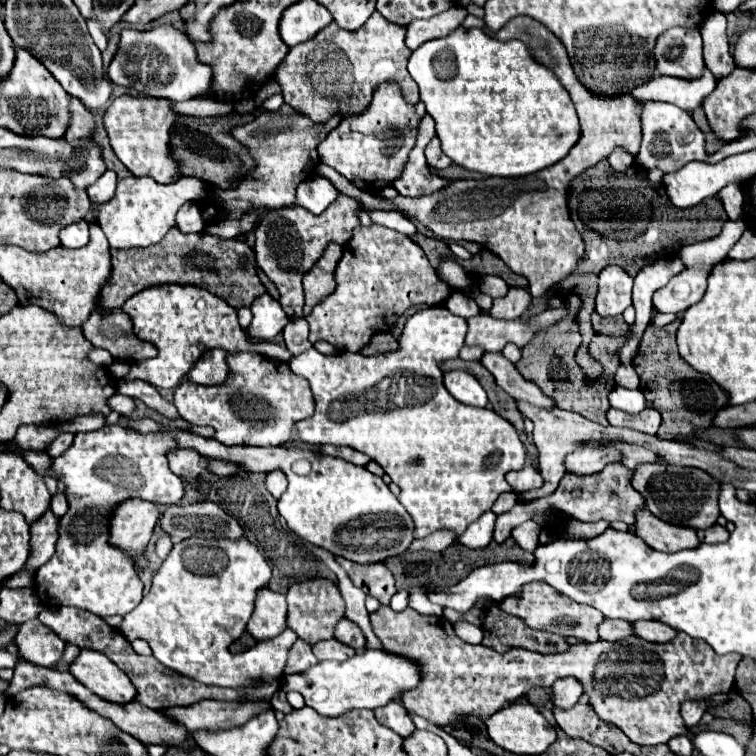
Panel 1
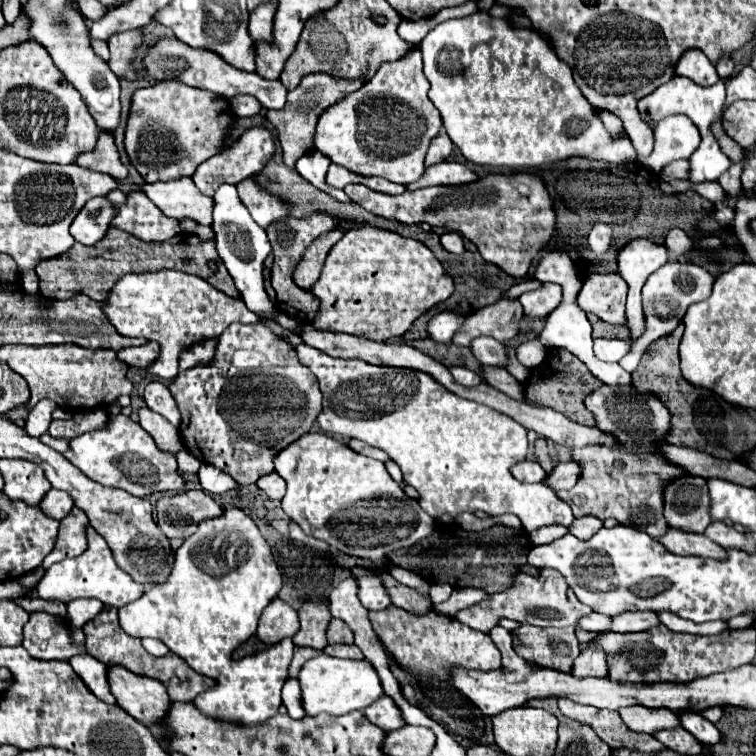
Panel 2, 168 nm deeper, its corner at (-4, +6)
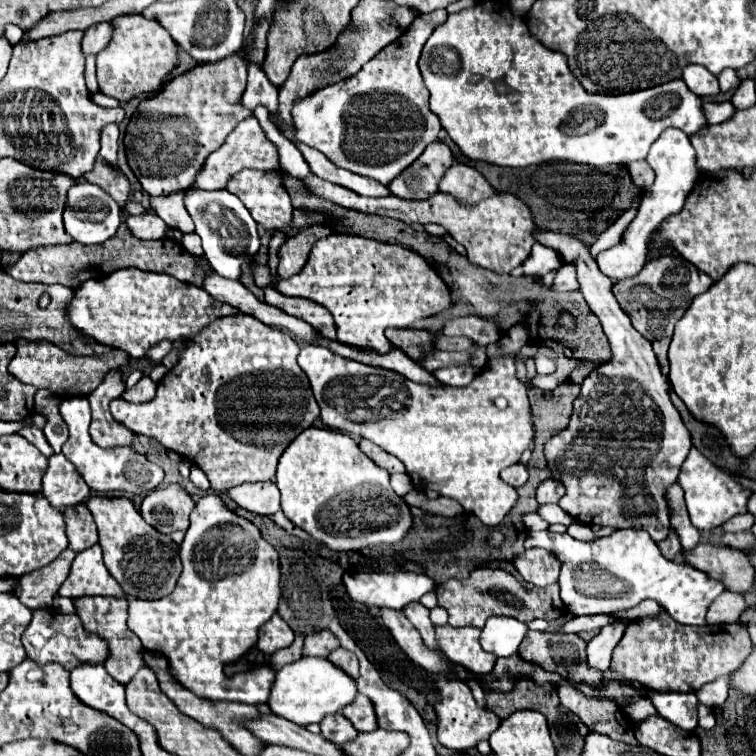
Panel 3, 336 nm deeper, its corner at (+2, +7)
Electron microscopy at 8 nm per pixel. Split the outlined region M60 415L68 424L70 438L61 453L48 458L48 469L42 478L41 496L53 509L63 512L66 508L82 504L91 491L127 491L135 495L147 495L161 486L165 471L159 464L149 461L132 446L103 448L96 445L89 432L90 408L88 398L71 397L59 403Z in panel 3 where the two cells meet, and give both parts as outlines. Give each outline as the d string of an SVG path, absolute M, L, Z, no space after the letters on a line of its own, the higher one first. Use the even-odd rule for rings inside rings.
M71 397L59 403L60 415L68 424L70 438L67 439L61 452L73 468L90 487L91 491L111 492L127 491L135 495L147 495L161 486L165 471L159 464L149 461L146 455L138 453L132 446L116 446L103 448L96 445L89 432L90 408L88 398Z
M62 452L48 458L48 469L42 478L41 496L53 509L63 512L66 508L82 504L90 493L90 487Z

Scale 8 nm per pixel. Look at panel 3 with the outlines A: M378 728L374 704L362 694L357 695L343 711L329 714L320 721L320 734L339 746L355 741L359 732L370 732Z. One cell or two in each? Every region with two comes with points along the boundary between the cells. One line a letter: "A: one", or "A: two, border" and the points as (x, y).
A: two, border (341, 711), (350, 722), (358, 732)

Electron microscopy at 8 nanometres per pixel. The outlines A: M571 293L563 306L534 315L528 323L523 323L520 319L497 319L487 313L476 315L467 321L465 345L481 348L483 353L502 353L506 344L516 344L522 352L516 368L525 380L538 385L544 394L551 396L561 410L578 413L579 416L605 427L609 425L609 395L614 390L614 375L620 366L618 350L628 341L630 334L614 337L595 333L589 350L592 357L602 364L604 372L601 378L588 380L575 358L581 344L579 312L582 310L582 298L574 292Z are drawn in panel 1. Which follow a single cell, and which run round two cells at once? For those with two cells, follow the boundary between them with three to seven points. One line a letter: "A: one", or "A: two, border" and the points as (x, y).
A: two, border (565, 302), (566, 311), (563, 316), (550, 325), (539, 328), (521, 349)

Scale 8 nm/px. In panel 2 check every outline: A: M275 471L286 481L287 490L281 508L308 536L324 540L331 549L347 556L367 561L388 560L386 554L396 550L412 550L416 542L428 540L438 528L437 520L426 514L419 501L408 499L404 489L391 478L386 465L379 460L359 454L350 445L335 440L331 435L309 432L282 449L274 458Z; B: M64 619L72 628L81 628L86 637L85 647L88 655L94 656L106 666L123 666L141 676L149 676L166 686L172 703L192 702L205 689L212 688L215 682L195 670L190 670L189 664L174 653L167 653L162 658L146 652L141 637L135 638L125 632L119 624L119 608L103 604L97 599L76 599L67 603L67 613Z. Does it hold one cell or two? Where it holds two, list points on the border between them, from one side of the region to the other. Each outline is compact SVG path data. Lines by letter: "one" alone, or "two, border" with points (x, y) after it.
A: one
B: two, border (104, 604), (99, 612), (82, 628)

